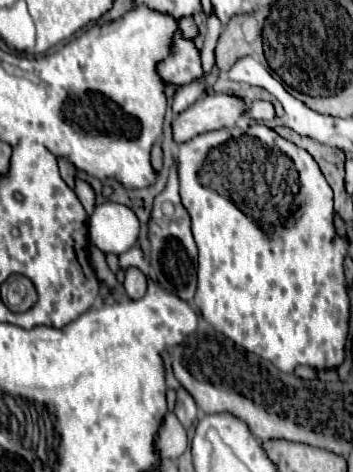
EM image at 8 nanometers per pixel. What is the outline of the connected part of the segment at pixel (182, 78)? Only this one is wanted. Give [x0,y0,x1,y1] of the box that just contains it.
[160,37,202,85]

